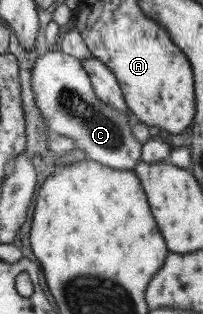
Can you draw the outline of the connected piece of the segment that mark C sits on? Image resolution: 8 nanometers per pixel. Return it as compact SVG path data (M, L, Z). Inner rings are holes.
M60 49L49 50L48 53L39 56L32 69L32 88L35 94L35 104L41 112L41 116L45 118L47 128L54 134L74 138L76 148L83 150L87 154L87 159L117 170L134 170L143 160L144 144L141 144L133 136L133 128L127 119L128 115L100 99L93 86L92 78L80 58L63 53Z

